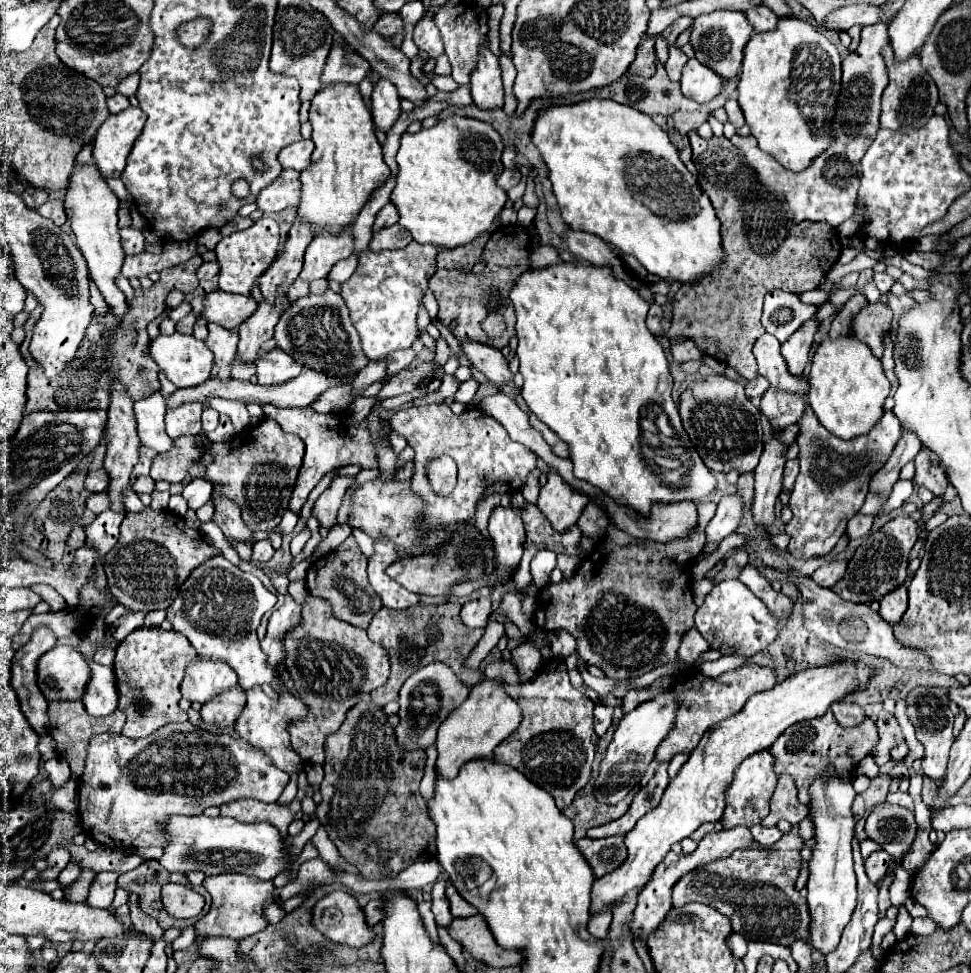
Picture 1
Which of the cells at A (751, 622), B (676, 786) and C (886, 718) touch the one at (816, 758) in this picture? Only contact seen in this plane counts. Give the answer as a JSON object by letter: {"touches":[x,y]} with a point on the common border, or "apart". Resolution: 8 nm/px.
{"A":"apart","B":{"touches":[796,723]},"C":{"touches":[877,738]}}

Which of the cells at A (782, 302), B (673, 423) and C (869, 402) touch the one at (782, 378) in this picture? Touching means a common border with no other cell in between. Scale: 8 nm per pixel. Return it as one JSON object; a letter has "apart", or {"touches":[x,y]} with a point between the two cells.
{"A":{"touches":[774,336]},"B":"apart","C":{"touches":[808,387]}}

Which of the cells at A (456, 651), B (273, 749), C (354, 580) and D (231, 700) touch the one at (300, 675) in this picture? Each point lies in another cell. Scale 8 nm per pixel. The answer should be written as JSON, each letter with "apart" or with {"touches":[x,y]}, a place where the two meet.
{"A":{"touches":[388,656]},"B":{"touches":[292,723]},"C":{"touches":[333,612]},"D":"apart"}

